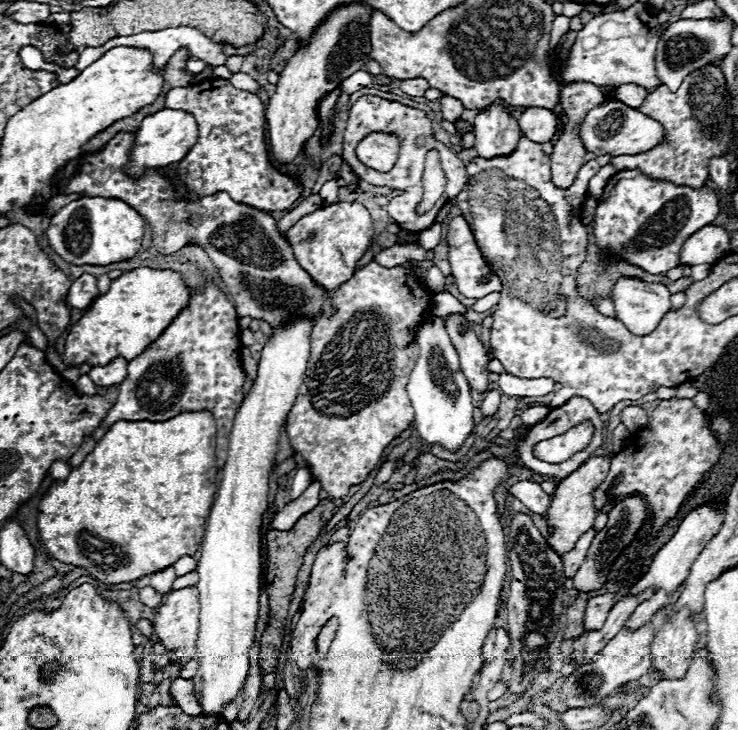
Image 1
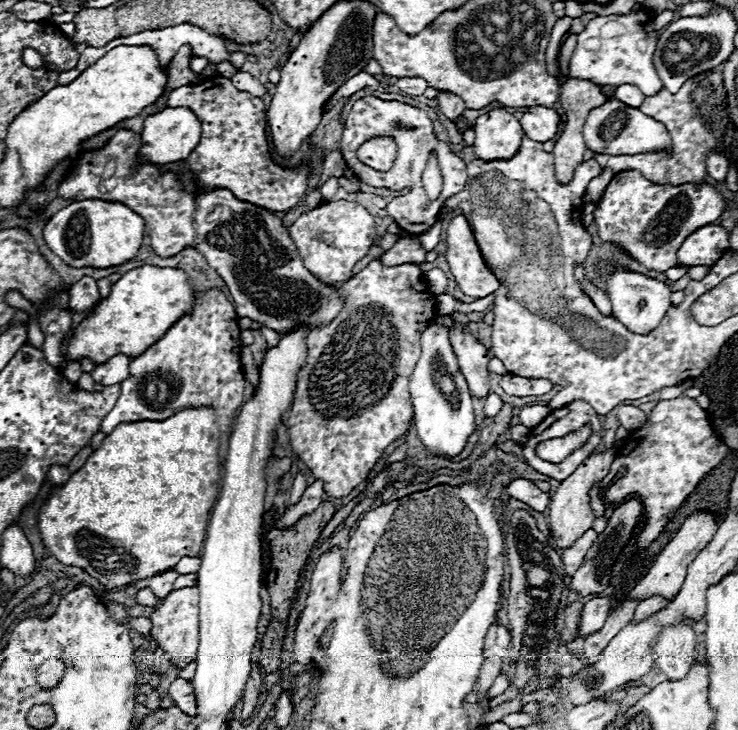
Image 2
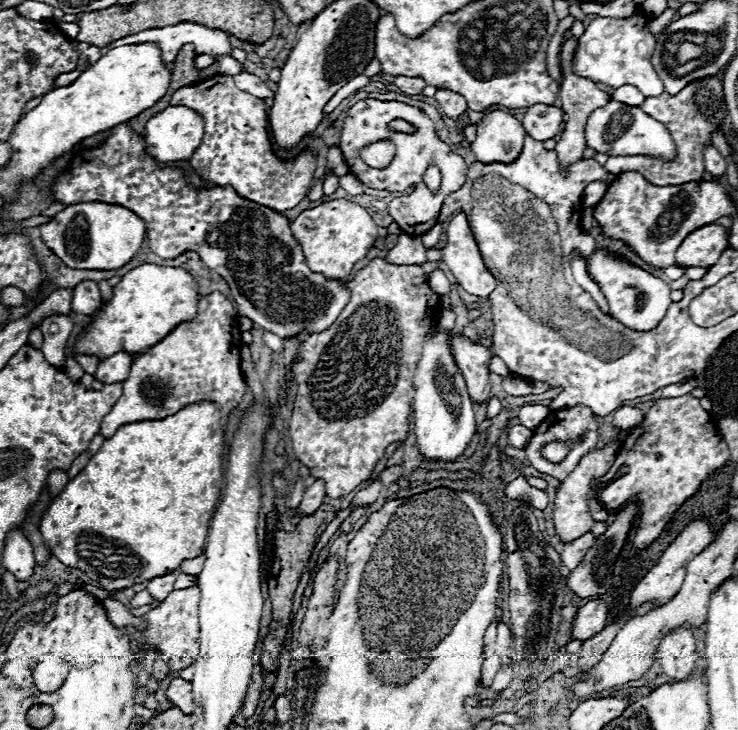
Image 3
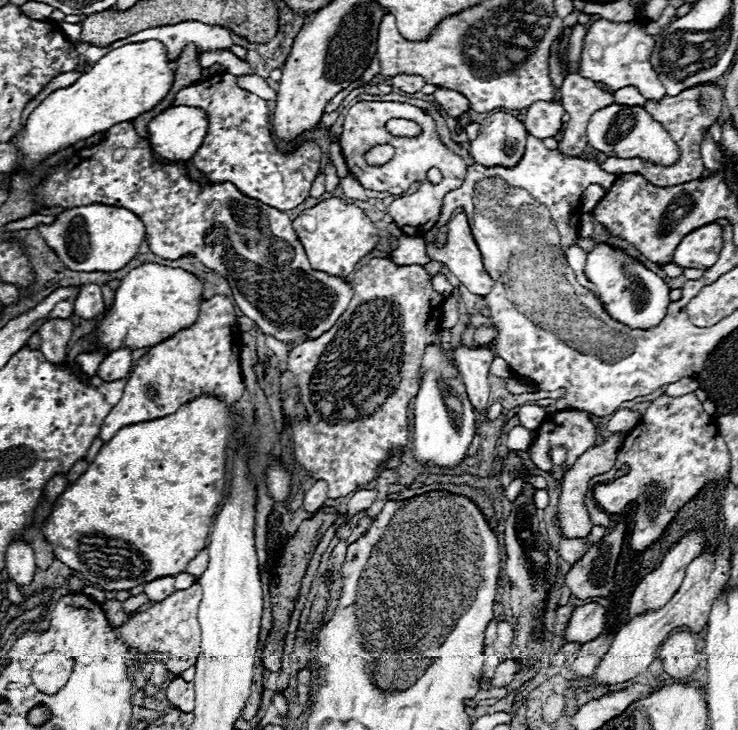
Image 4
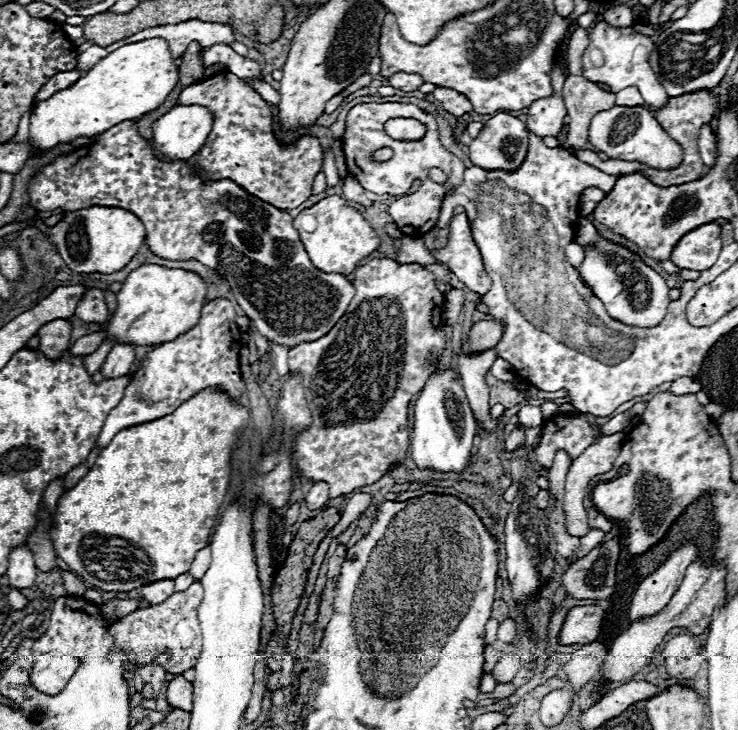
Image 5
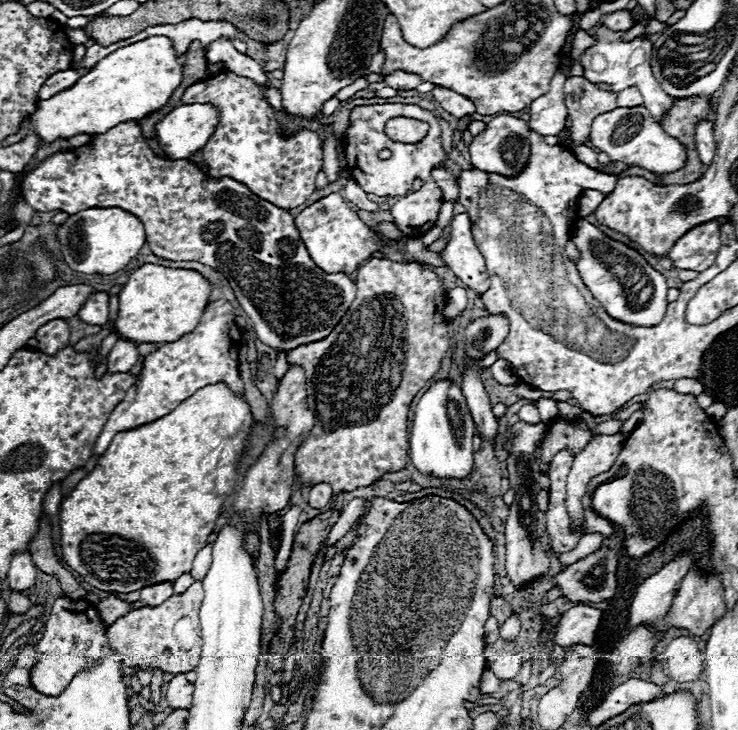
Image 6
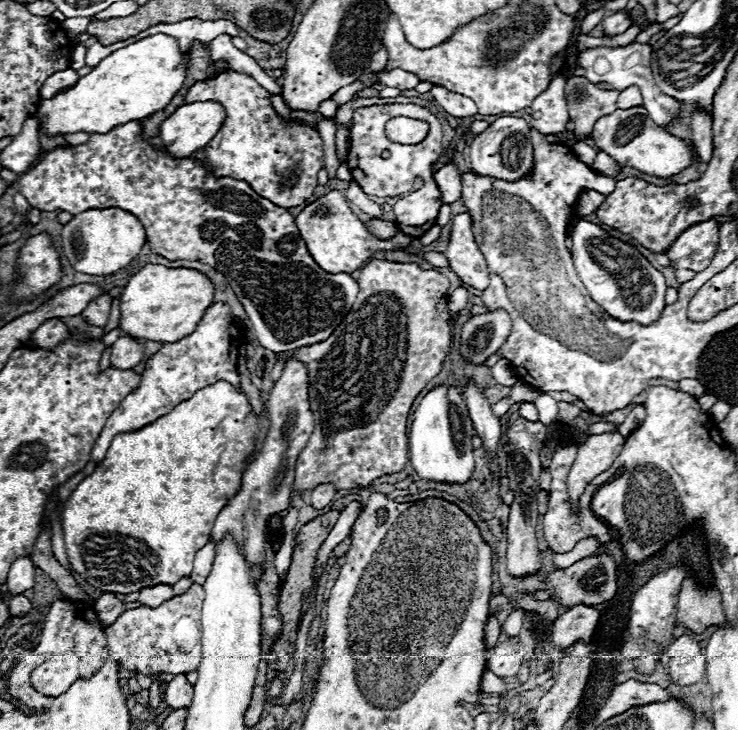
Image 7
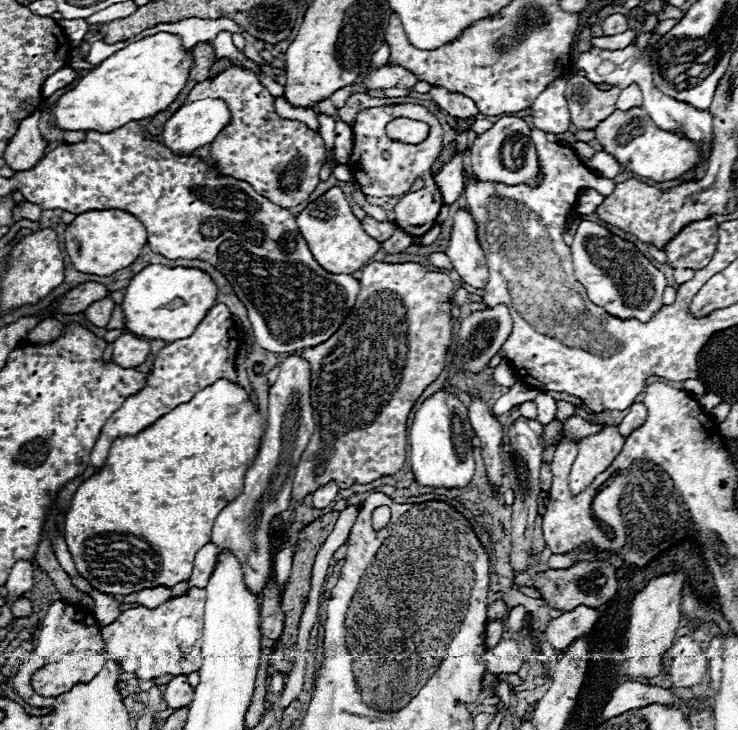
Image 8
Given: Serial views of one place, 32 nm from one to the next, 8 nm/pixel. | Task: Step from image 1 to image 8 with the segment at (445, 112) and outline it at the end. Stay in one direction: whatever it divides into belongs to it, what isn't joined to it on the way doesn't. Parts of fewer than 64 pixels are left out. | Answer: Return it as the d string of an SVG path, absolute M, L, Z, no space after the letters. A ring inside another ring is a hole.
M432 88L430 96L442 110L446 110L454 118L474 118L476 114L480 114L472 98L448 92L446 88Z

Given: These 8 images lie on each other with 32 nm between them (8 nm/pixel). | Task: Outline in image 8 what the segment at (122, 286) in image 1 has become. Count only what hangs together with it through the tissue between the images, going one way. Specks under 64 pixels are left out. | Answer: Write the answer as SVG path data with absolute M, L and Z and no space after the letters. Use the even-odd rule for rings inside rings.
M150 264L142 272L138 272L126 288L122 302L122 312L126 316L126 332L166 342L186 338L216 304L216 294L216 282L200 268L166 268L162 264Z

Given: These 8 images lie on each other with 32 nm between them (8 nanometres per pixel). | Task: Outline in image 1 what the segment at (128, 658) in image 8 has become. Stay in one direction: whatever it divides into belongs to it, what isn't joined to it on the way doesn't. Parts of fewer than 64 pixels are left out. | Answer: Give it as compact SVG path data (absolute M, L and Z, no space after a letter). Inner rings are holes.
M190 586L190 588L180 588L180 590L172 590L164 596L162 604L158 606L156 614L154 614L154 634L158 636L160 644L168 650L168 652L178 652L178 660L176 664L184 666L188 664L192 658L196 658L196 640L198 640L198 614L200 614L200 602L198 602L198 588Z

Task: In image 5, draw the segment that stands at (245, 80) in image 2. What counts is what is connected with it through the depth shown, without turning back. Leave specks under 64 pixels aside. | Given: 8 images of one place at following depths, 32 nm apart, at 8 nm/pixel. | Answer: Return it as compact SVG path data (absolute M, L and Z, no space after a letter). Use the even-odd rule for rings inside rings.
M248 80L250 84L252 84L252 88L256 88L258 92L260 92L260 96L264 96L264 100L268 100L268 104L274 104L274 106L278 106L278 102L280 102L280 94L278 94L278 90L274 90L268 82L258 82L258 80Z

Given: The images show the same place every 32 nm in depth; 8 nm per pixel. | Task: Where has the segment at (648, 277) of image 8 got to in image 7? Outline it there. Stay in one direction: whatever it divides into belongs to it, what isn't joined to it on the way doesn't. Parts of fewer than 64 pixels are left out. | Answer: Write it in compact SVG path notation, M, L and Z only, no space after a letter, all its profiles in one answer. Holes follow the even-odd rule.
M578 220L572 234L572 258L578 278L588 290L588 296L602 306L612 318L636 320L640 324L650 324L658 320L664 310L666 278L658 272L632 244L610 236L598 224L588 220Z

